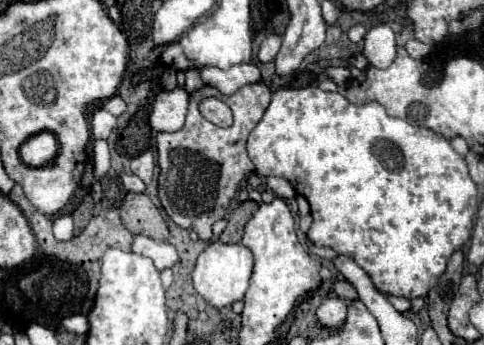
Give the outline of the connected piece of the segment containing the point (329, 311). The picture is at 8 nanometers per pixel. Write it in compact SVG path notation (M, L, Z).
M326 299L316 311L320 327L340 329L346 323L346 301L344 299Z

